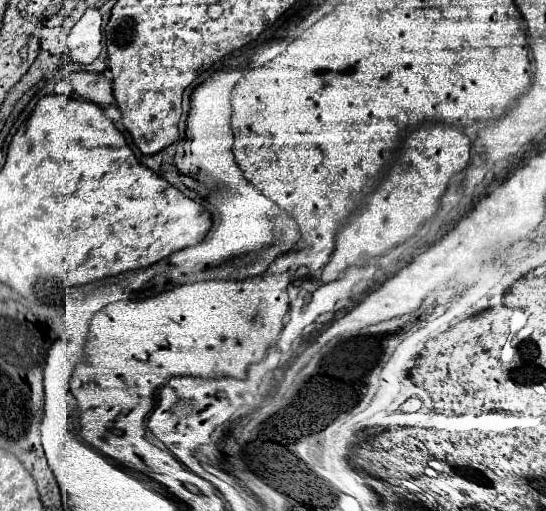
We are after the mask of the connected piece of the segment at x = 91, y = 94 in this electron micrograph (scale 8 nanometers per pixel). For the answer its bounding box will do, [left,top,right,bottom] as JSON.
[70,70,114,108]

